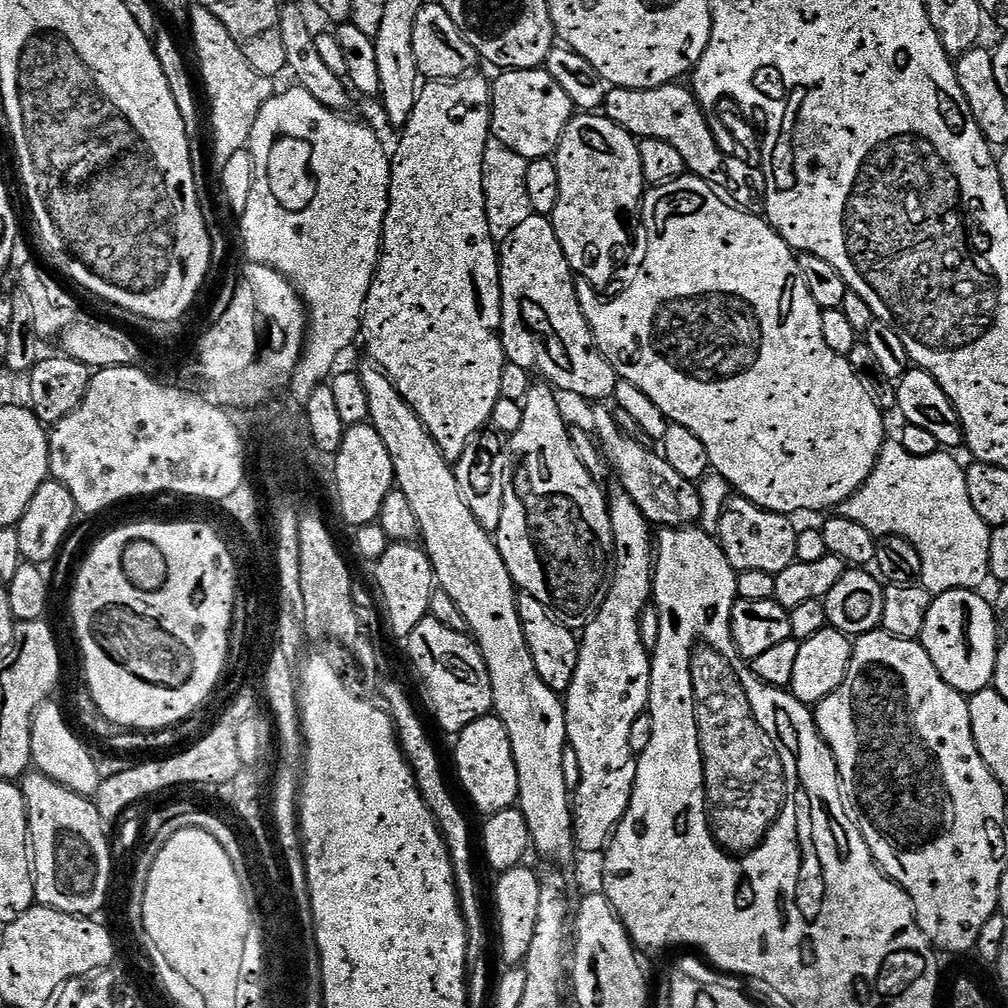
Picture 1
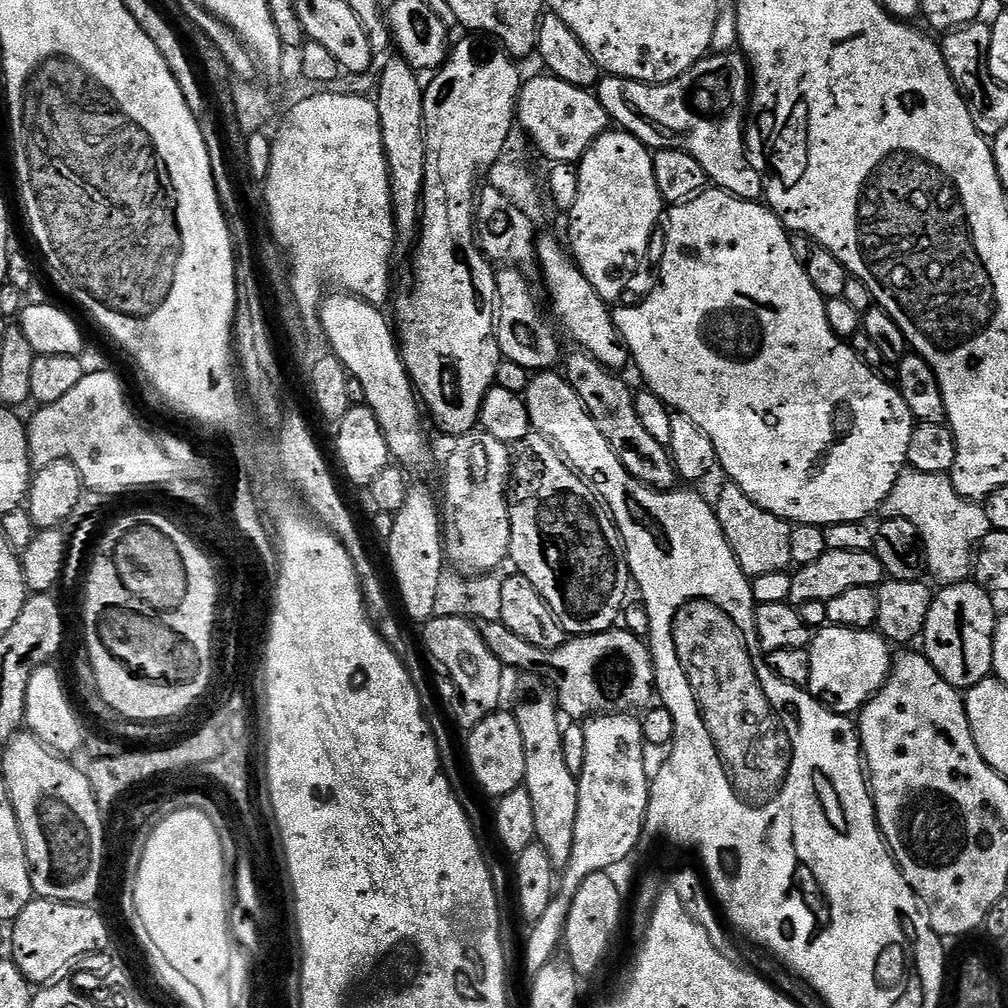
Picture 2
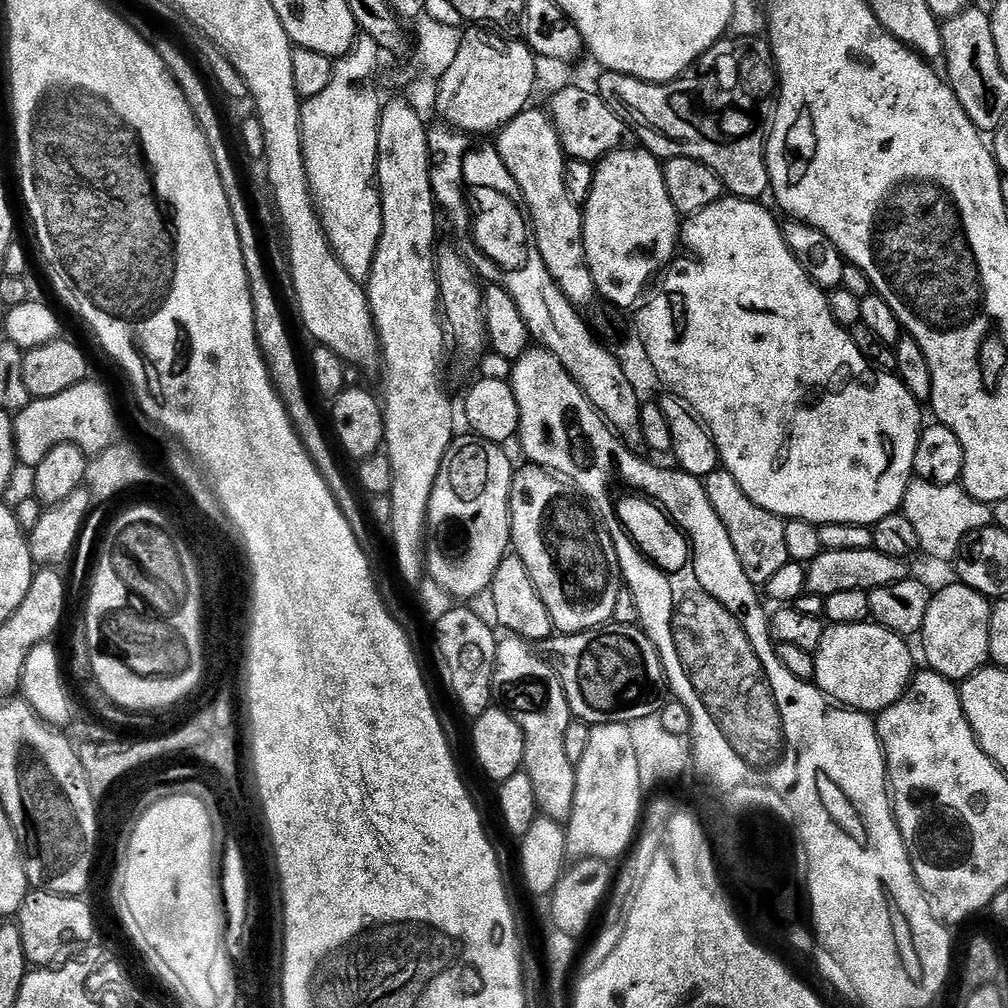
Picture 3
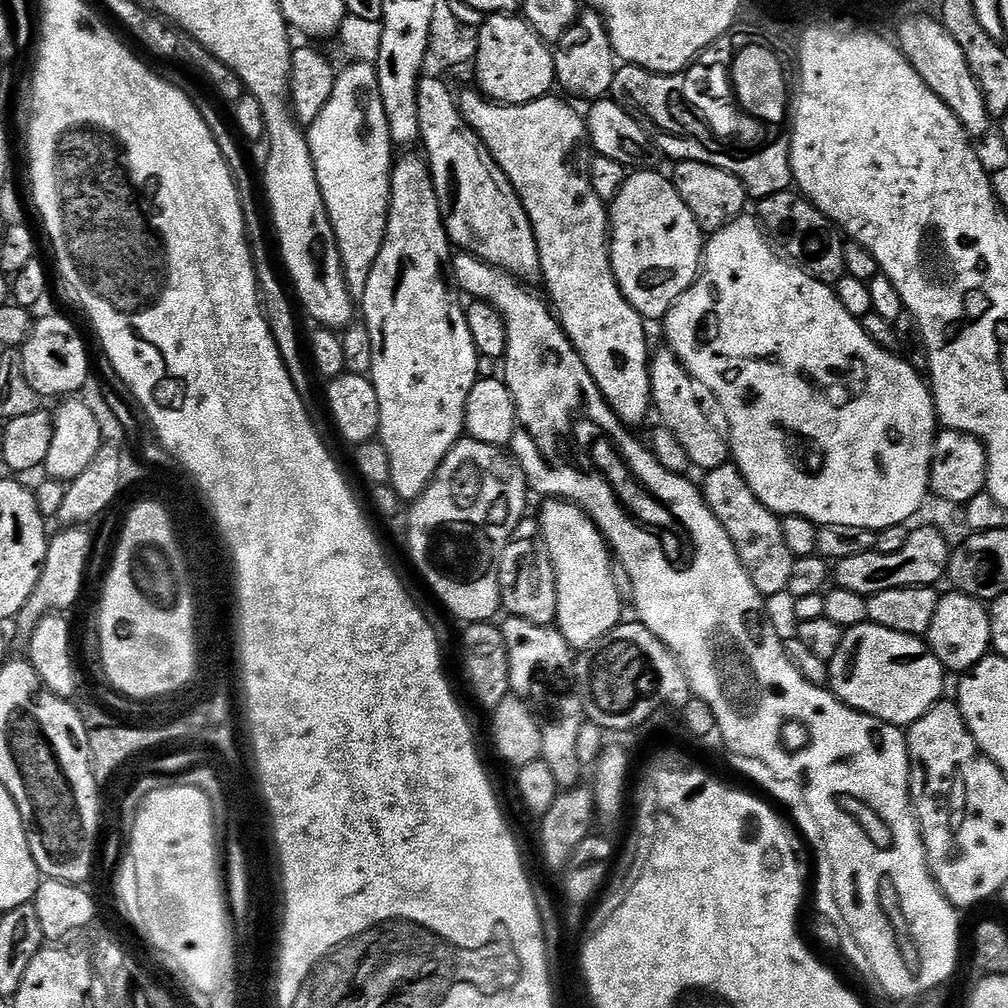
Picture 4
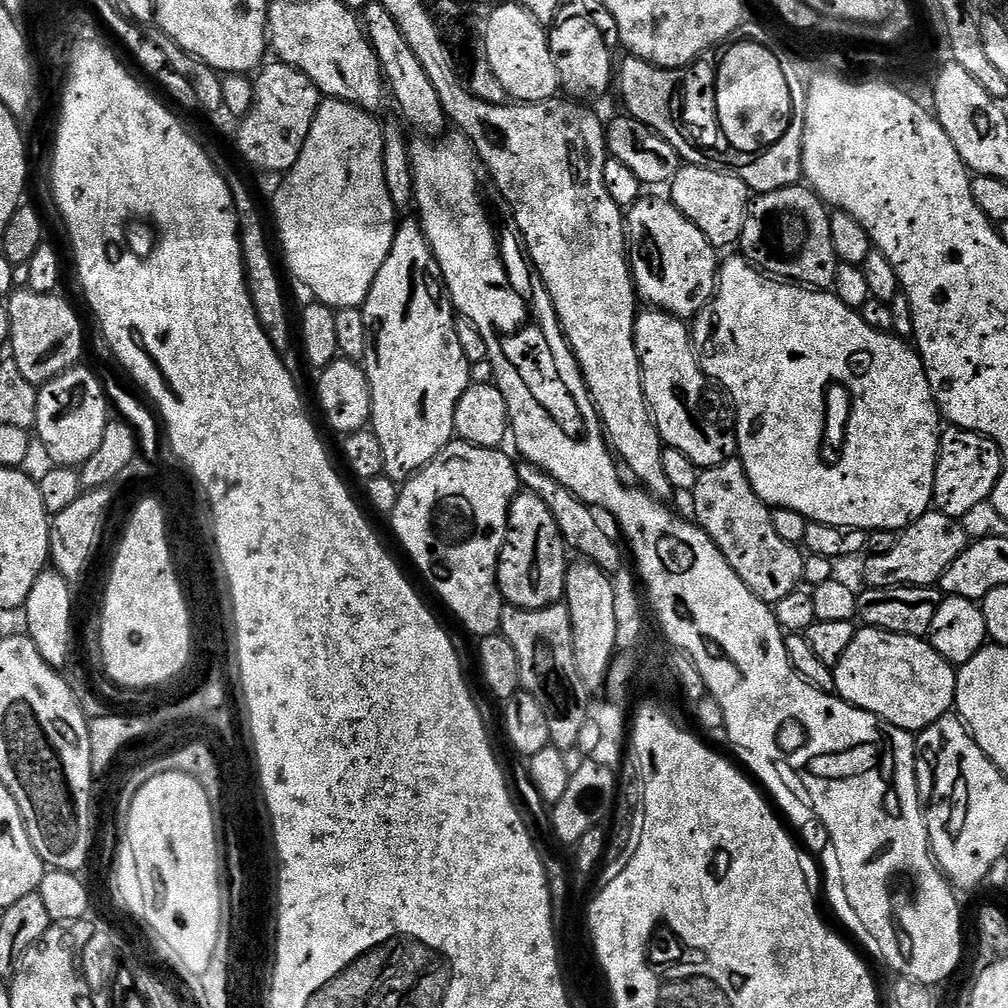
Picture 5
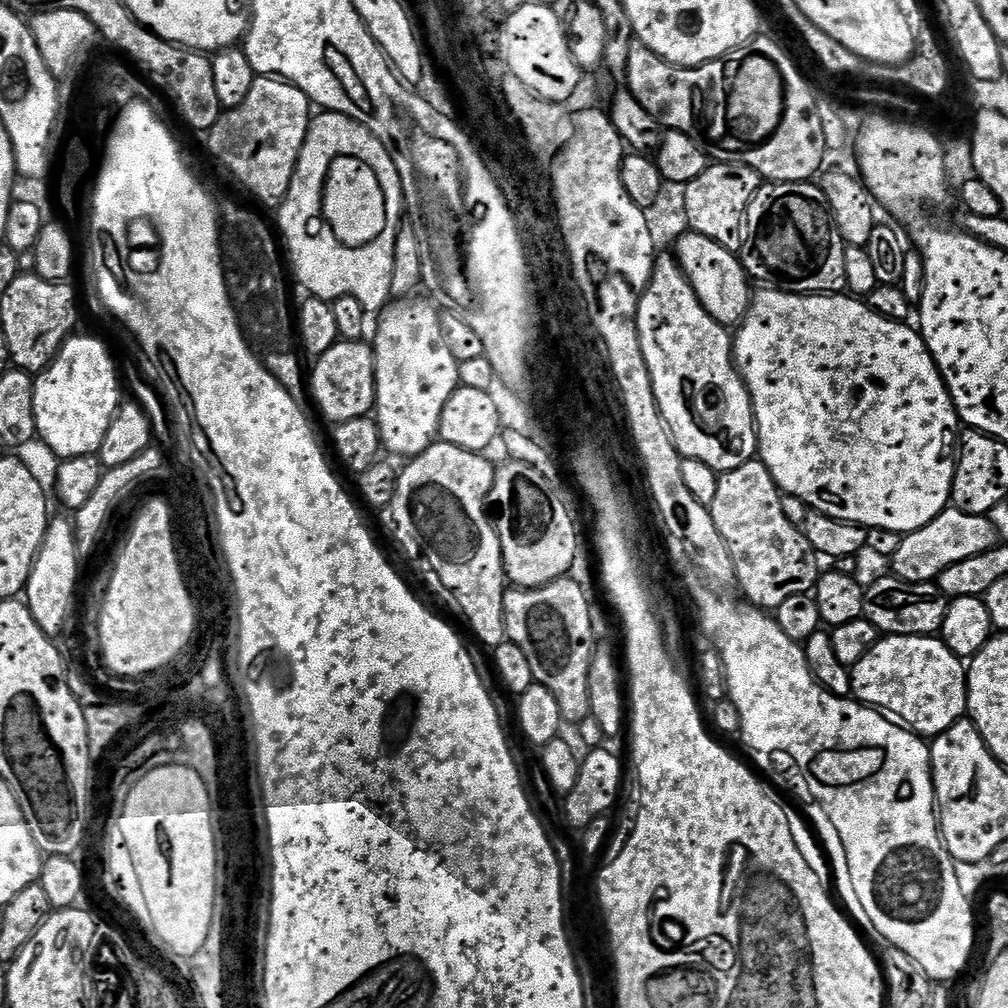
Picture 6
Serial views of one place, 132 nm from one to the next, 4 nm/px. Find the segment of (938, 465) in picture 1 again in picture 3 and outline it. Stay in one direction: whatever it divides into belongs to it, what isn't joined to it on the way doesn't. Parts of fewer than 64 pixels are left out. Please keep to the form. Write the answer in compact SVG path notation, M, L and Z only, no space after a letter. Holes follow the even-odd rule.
M919 478L913 479L909 484L904 495L902 512L910 518L910 522L914 522L914 530L918 530L920 552L948 562L955 561L960 545L970 533L993 523L992 508L975 500L959 483L930 484Z

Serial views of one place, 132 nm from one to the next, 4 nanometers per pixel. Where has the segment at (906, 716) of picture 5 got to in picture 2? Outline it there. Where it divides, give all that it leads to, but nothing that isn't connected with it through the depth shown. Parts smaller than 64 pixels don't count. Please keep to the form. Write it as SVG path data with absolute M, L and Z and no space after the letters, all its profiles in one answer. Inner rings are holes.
M825 626L811 637L807 649L810 662L807 691L831 712L851 717L887 682L894 659L891 650L889 641L879 631Z

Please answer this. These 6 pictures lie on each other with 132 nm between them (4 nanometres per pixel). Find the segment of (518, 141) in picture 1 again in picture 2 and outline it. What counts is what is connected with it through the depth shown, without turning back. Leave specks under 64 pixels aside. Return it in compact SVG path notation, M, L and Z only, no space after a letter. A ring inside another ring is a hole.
M543 74L544 76L532 76L523 81L520 85L520 96L516 100L516 119L515 123L518 125L519 131L520 128L525 132L526 135L532 139L532 144L537 148L538 151L541 152L542 155L548 159L548 162L552 164L576 164L579 160L583 158L586 154L586 150L591 147L593 142L597 140L604 132L609 131L610 121L608 115L606 114L606 110L600 104L600 99L595 96L589 89L579 88L578 86L570 86L570 82L562 82L561 80L557 80L555 76L551 74Z

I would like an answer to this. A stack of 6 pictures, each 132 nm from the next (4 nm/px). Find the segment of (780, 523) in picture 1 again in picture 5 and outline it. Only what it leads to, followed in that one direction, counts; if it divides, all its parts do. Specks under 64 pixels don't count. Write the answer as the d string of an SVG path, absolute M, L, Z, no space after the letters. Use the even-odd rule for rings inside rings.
M733 458L703 469L690 498L696 511L695 523L716 543L726 562L730 562L734 574L746 582L758 599L775 606L801 587L805 553L797 545L784 541L778 530L774 530L773 509L754 494L754 486L750 486L750 478L746 478L746 470L739 459Z

